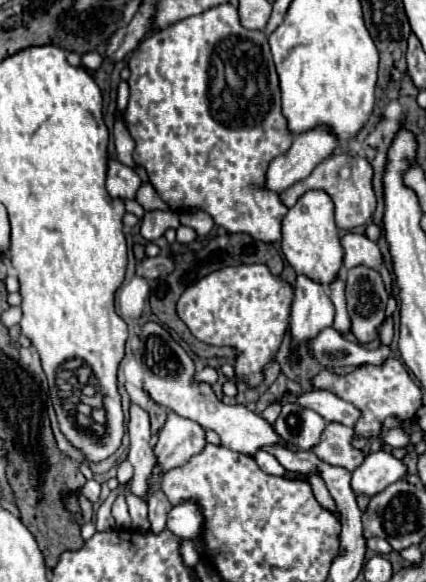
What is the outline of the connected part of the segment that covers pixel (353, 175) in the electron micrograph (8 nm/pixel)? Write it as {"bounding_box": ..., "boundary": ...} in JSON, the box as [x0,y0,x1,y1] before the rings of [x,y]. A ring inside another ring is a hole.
{"bounding_box":[282,153,376,229],"boundary":[[[338,153],[338,155],[332,155],[328,157],[326,161],[322,161],[312,173],[310,177],[306,177],[304,181],[288,187],[284,193],[282,193],[282,201],[292,207],[296,203],[296,199],[306,193],[308,189],[324,189],[334,205],[336,205],[336,225],[340,229],[354,229],[354,227],[360,227],[360,225],[366,225],[370,223],[370,217],[374,213],[374,207],[376,207],[376,193],[374,193],[374,187],[372,187],[372,175],[374,175],[374,169],[372,165],[368,163],[366,157],[360,157],[360,155],[350,155],[350,153]]]}

